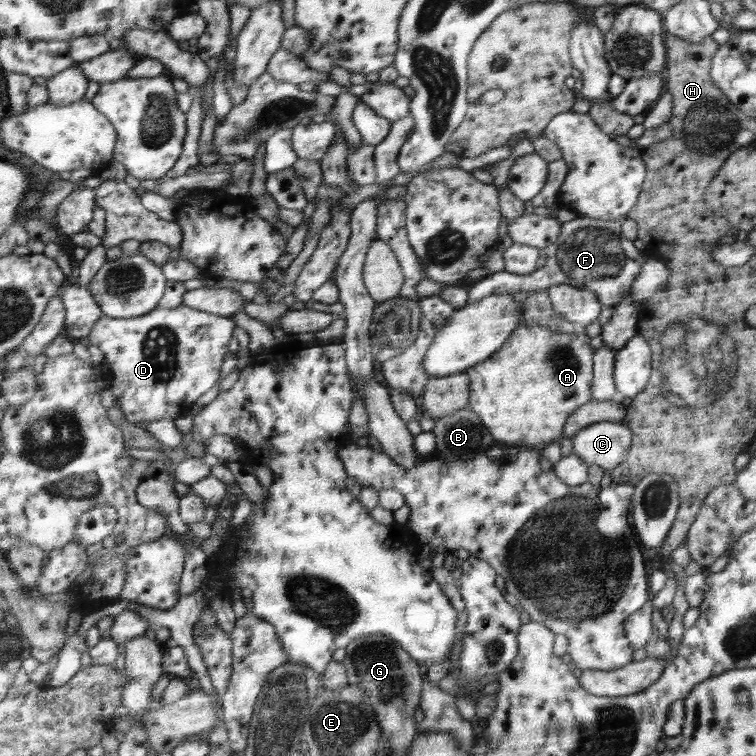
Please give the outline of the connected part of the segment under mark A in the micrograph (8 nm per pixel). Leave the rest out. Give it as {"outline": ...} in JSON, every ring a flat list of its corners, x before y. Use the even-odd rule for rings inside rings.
{"outline":[[523,322,500,351,468,369,472,388,468,407,488,427,496,442,508,442,510,446,518,446,518,442,526,446,550,444,560,438,568,416,592,399,592,356,592,342,582,329,566,334,563,329,526,326]]}

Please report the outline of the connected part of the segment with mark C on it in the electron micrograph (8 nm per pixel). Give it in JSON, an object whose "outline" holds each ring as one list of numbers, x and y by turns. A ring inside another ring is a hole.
{"outline":[[602,421,582,428,571,437,571,441,573,442,573,454,576,454,589,466,602,467,604,474,601,482,608,483,612,481,609,476,610,472,625,463,629,449,633,447,633,432,628,425,622,422]]}

